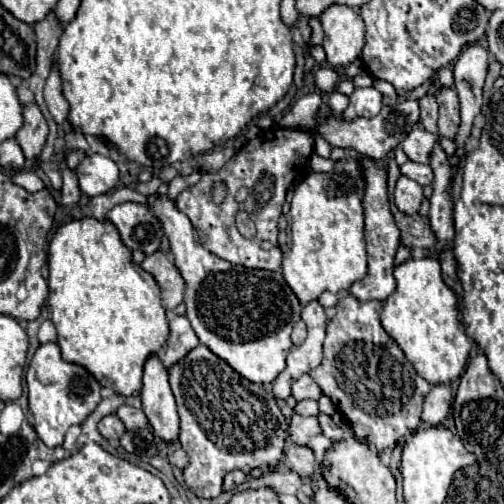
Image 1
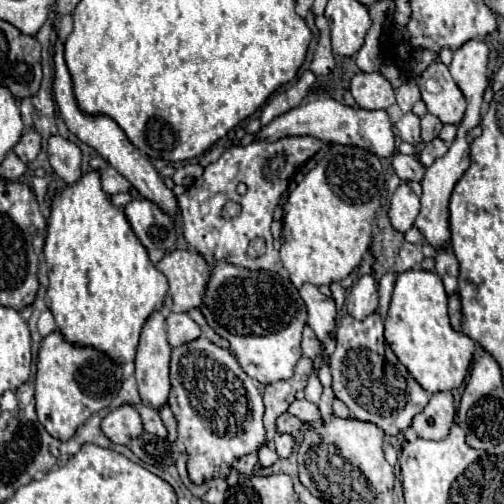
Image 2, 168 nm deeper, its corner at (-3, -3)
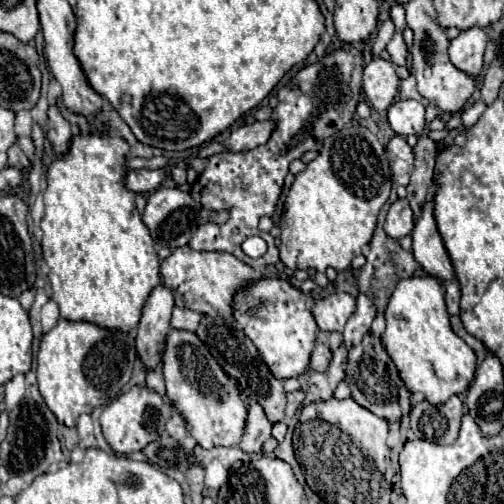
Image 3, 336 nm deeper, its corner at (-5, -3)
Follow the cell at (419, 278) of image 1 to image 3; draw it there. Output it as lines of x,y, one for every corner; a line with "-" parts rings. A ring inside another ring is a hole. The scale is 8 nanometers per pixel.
430,275
402,279
384,313
384,349
394,361
400,379
410,393
422,393
432,405
446,403
448,397
460,395
468,389
476,371
474,351
452,331
446,311
442,285

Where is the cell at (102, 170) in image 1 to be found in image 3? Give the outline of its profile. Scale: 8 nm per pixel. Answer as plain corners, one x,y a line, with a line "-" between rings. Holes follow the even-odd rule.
136,169
128,173
126,187
136,193
150,193
158,189
166,177
166,169

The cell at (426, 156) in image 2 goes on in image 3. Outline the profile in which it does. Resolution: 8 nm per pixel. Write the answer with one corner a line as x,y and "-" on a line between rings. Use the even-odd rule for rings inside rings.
416,99
396,101
388,109
388,123
398,135
404,135
404,137
412,133
422,133
426,127
424,105

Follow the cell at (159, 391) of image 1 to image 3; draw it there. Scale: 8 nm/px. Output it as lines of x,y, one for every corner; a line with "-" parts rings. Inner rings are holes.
164,285
152,289
144,303
142,317
138,323
136,347
146,369
160,367
160,355
164,349
164,339
170,331
170,317
174,307
174,293

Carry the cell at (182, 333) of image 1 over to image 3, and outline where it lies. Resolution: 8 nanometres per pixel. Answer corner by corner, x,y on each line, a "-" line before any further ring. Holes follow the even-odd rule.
174,307
172,311
172,327
176,329
186,329
186,331
196,331
200,323
200,313
186,309
186,307

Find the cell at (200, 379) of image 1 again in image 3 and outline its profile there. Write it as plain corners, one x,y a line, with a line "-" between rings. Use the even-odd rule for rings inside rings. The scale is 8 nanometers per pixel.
170,329
166,347
162,351
162,375
166,379
166,395
176,403
176,409
184,415
190,435
200,447
212,449
216,445
230,447
238,445
244,433
246,405
240,395
240,387
234,379
224,375
222,367
212,359
204,343
184,329

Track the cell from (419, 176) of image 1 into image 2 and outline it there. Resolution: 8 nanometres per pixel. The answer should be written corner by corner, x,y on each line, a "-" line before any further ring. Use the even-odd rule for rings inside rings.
396,153
392,157
392,167
402,181
418,181
420,183
426,173
426,167
422,163
418,163
418,159
414,155

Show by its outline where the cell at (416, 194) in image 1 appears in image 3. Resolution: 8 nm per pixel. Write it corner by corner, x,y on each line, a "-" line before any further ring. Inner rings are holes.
398,199
390,205
386,221
384,221
384,231
388,237
392,239
402,239
406,235
410,235
414,229
412,223
412,209
408,205
408,199

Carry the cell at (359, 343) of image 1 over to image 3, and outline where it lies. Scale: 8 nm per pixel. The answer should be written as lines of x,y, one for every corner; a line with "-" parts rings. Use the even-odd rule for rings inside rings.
368,333
360,345
352,347
348,355
348,369
346,369
346,379
352,389
352,397
362,405
368,407
374,415
380,415
382,419
388,421
400,421
404,413
410,413
410,391
404,387
396,365
388,357
388,353
382,349
380,339
376,339
372,333

